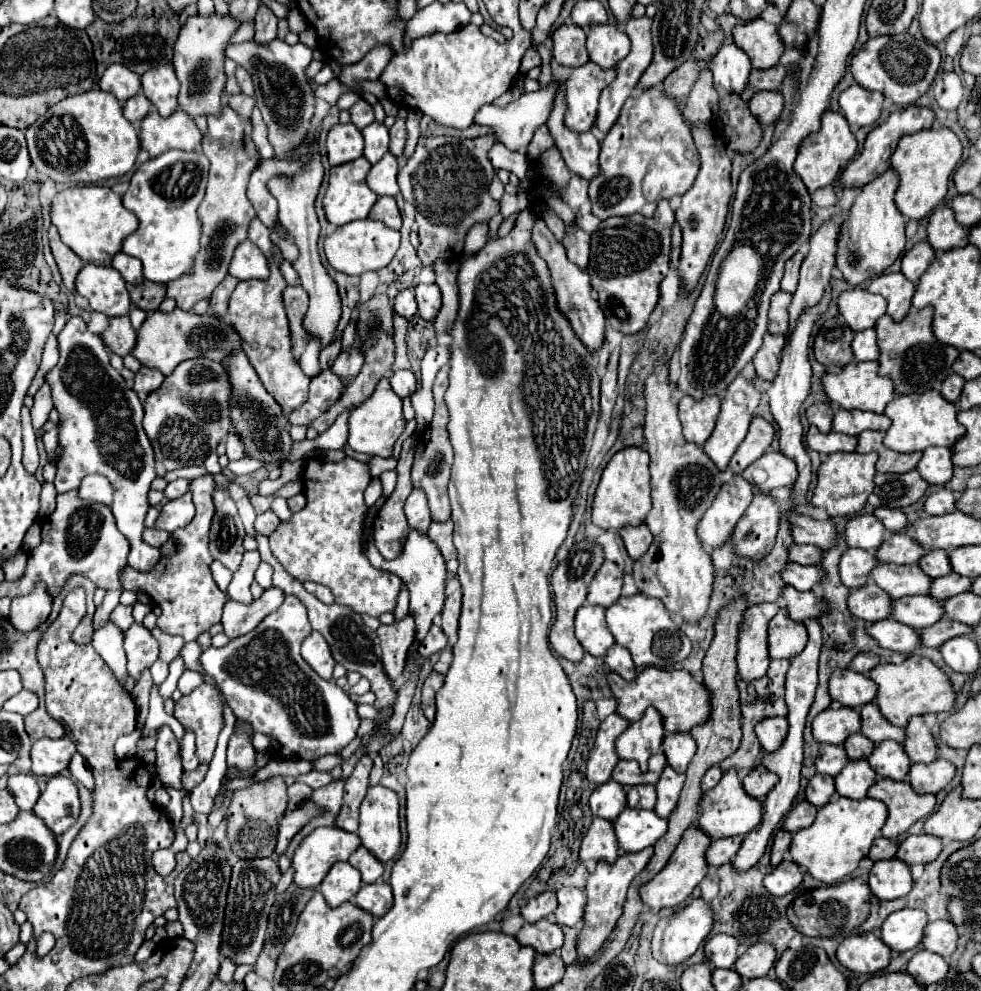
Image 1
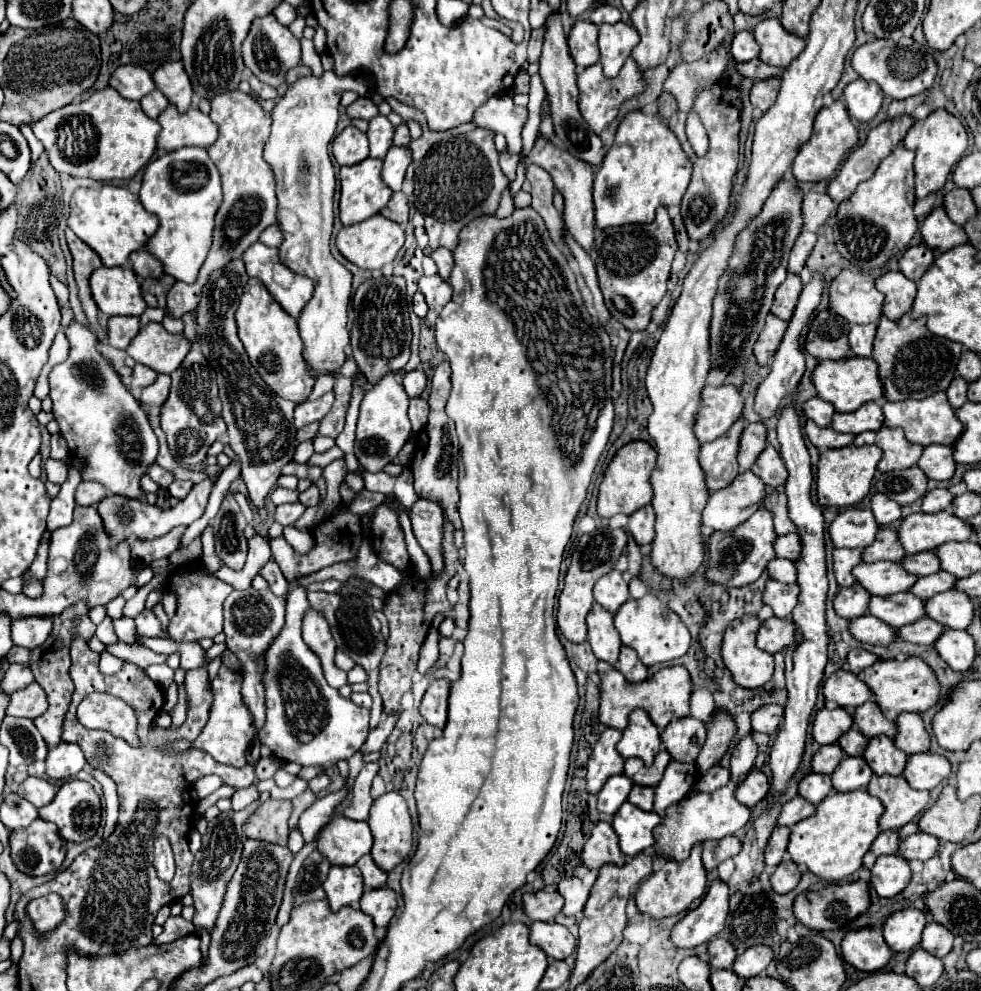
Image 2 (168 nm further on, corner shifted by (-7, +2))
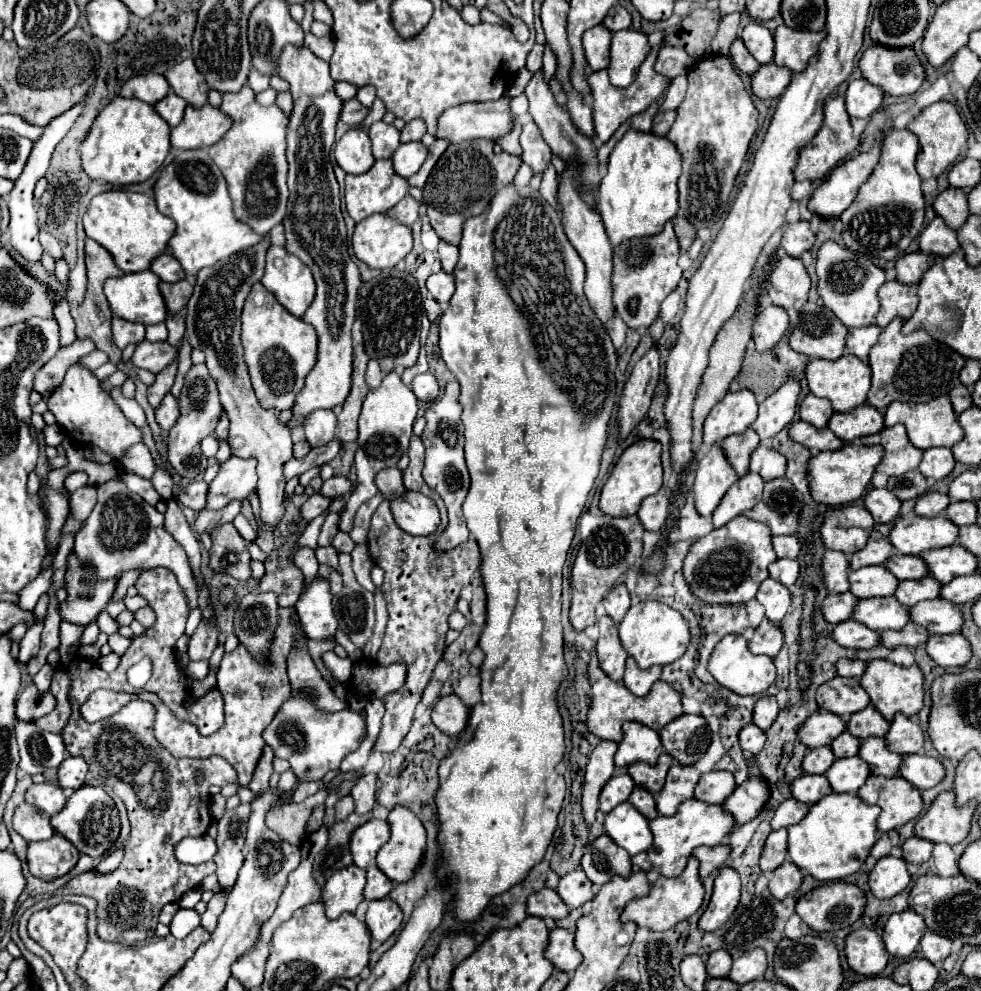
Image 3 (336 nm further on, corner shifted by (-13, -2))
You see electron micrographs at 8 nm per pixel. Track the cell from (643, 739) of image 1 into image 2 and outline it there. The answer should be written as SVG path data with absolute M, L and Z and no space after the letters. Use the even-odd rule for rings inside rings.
M634 710L630 714L630 724L624 730L620 742L618 742L618 752L622 758L642 758L646 766L654 762L656 752L660 750L660 730L656 724L650 720L650 716L644 710Z

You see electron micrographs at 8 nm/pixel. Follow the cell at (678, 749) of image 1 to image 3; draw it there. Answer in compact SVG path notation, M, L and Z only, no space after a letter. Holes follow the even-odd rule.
M682 714L660 730L660 740L666 754L670 754L678 764L690 766L708 750L710 730L702 716Z

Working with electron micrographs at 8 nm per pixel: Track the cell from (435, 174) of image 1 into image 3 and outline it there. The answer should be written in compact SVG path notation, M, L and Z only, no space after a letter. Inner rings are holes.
M476 138L450 144L432 168L432 174L424 186L424 204L436 234L450 244L458 244L462 238L464 220L468 216L478 216L490 204L494 194L512 182L520 164L522 156L512 156L508 152L494 154L490 140Z

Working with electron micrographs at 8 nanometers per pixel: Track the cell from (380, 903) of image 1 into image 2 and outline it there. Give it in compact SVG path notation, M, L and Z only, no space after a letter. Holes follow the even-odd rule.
M366 888L366 892L360 898L360 910L368 916L372 916L376 926L386 928L390 920L394 918L394 912L398 908L398 896L392 888Z

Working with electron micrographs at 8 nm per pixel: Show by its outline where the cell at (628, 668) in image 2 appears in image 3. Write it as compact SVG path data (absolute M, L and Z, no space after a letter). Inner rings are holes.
M628 658L626 660L626 672L624 672L624 686L634 694L634 696L646 696L656 680L660 680L662 666L652 666L652 668L638 668L636 660Z

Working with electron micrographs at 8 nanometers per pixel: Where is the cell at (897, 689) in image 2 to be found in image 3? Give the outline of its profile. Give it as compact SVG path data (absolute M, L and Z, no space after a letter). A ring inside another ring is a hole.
M868 660L866 672L860 678L860 686L868 692L872 706L878 708L878 712L890 722L894 714L902 712L904 716L916 714L924 704L924 678L920 668L914 664L910 668L892 664L890 660Z

